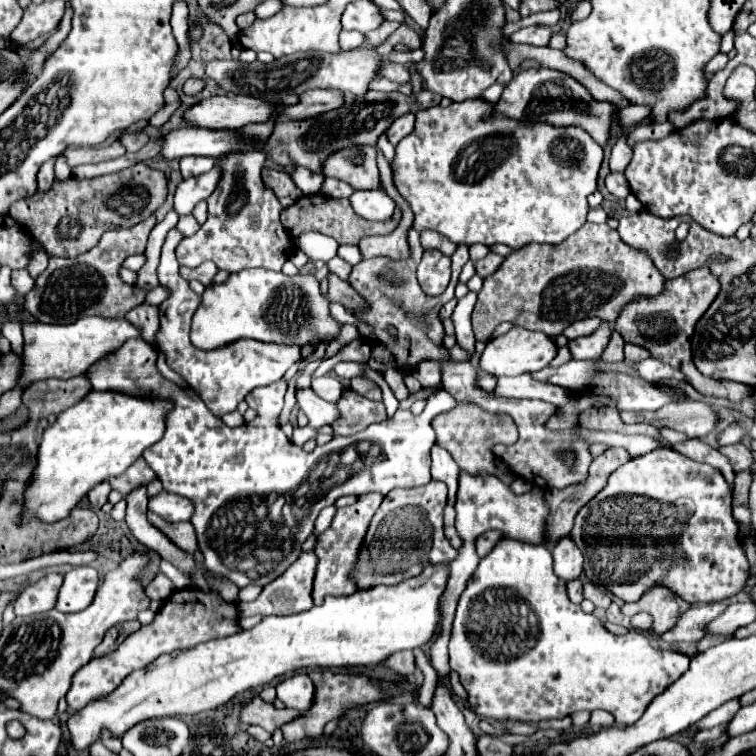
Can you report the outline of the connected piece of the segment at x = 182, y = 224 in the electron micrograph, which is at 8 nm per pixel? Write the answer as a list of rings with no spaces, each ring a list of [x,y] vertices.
[[[180,217],[180,221],[176,223],[176,231],[180,231],[182,235],[192,235],[196,229],[200,229],[200,225],[196,223],[196,219],[190,217]]]

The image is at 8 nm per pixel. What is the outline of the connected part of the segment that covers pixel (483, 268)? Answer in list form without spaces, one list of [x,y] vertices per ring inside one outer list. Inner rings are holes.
[[[488,253],[484,259],[476,261],[476,273],[484,279],[484,277],[492,275],[502,265],[502,261],[504,261],[504,257],[500,257],[496,253]]]

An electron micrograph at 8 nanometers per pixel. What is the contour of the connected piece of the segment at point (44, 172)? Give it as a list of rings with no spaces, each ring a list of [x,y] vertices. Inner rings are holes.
[[[50,159],[46,161],[40,171],[38,171],[38,189],[48,189],[52,183],[54,183],[54,161],[56,159]]]

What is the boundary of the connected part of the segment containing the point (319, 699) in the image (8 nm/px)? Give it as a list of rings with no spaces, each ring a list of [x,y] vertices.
[[[310,671],[310,679],[316,685],[316,695],[314,695],[314,705],[306,711],[306,717],[300,717],[298,721],[290,721],[290,725],[282,727],[284,741],[286,743],[296,743],[296,741],[314,741],[322,735],[322,729],[328,721],[340,717],[346,709],[358,707],[358,705],[368,705],[374,701],[384,699],[380,689],[368,681],[366,675],[352,675],[352,673],[332,673],[332,671]]]

